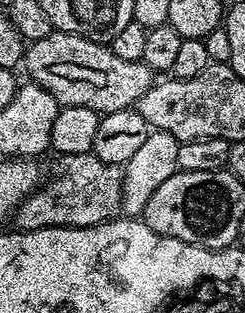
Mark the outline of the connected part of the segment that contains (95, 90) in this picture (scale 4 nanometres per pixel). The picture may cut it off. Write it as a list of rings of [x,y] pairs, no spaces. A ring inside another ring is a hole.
[[[51,33],[33,40],[24,51],[25,67],[29,78],[62,107],[87,107],[99,113],[133,108],[152,86],[152,72],[145,63],[124,61],[109,46],[80,35]]]

